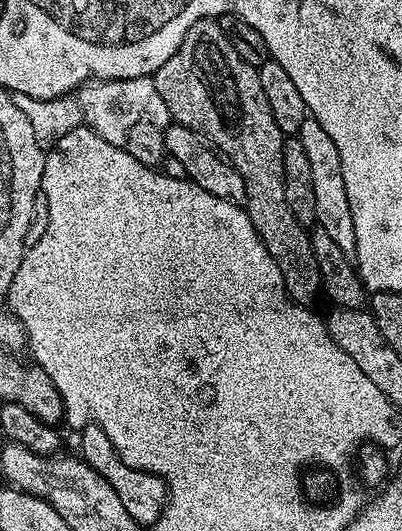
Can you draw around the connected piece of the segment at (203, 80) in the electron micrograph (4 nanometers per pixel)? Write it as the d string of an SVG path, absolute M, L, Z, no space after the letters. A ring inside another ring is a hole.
M199 19L190 25L174 57L157 69L154 78L173 120L200 136L238 169L242 185L246 185L243 208L262 245L266 245L270 257L282 269L282 281L290 297L296 303L312 305L322 295L318 261L314 261L311 234L294 221L286 205L282 161L286 136L278 129L274 113L270 113L270 101L262 93L259 70L246 65L234 53L216 19Z

